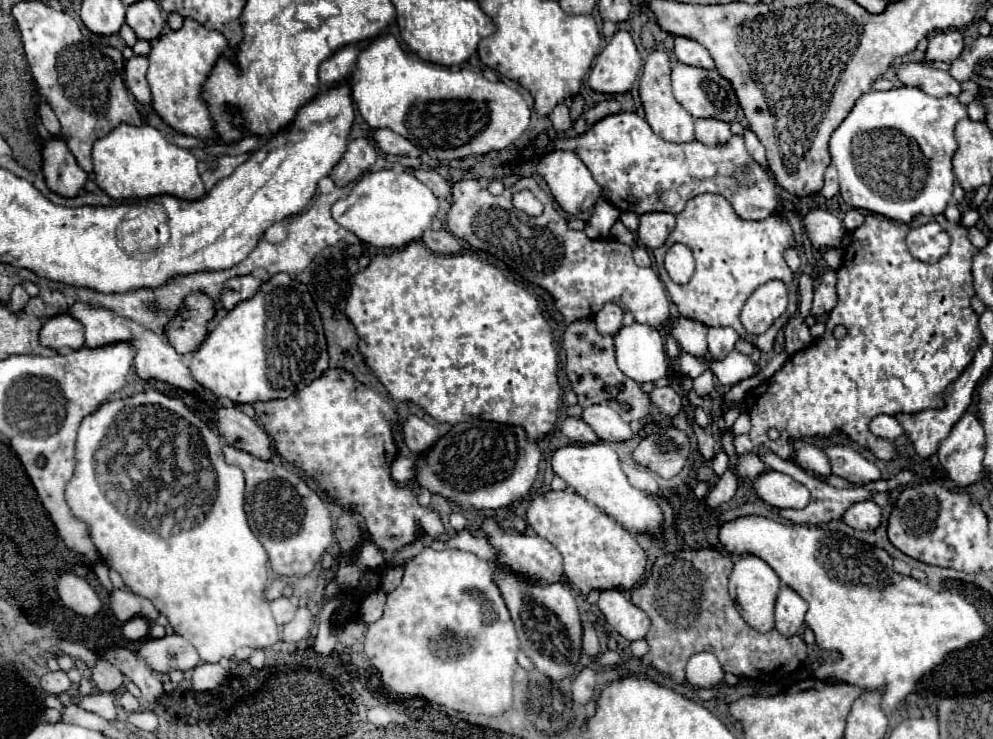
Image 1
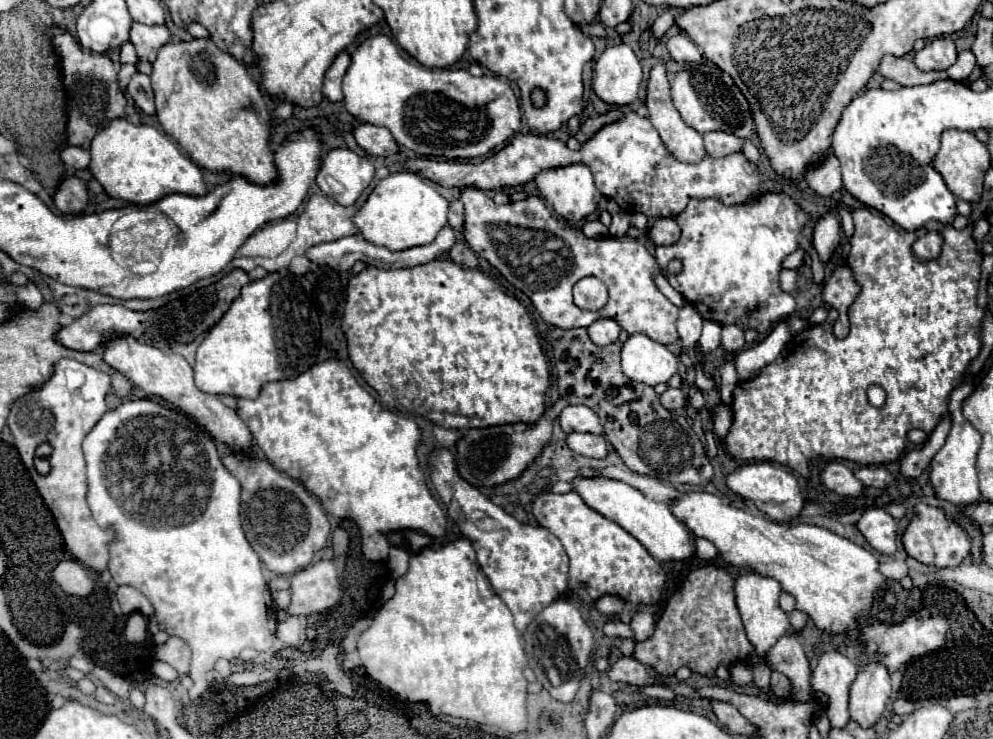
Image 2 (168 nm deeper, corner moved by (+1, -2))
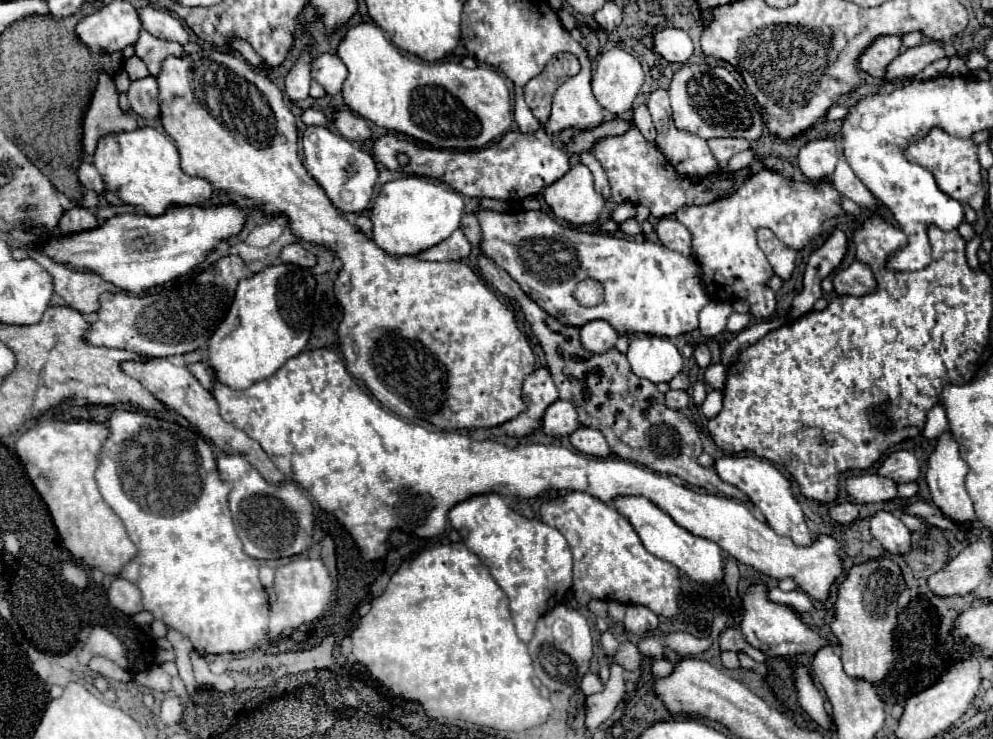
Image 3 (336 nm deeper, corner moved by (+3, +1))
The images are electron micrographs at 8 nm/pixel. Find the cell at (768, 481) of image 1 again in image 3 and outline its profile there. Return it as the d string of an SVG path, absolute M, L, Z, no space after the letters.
M724 456L724 458L716 460L716 472L724 482L742 490L752 500L752 504L764 514L766 522L778 534L784 534L784 536L792 538L796 544L802 544L802 546L812 542L812 534L806 528L804 514L802 514L800 504L794 498L790 480L772 462L762 460L758 456Z

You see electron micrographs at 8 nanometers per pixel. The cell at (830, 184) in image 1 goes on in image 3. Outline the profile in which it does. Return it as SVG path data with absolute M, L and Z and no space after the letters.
M834 138L812 140L800 150L798 166L808 180L812 180L812 182L826 180L834 174L840 150L842 150L842 146Z

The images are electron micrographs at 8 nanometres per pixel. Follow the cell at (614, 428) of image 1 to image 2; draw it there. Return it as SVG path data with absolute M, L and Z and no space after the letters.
M568 405L560 413L560 427L568 433L596 433L602 435L602 425L598 423L596 413L586 405Z

